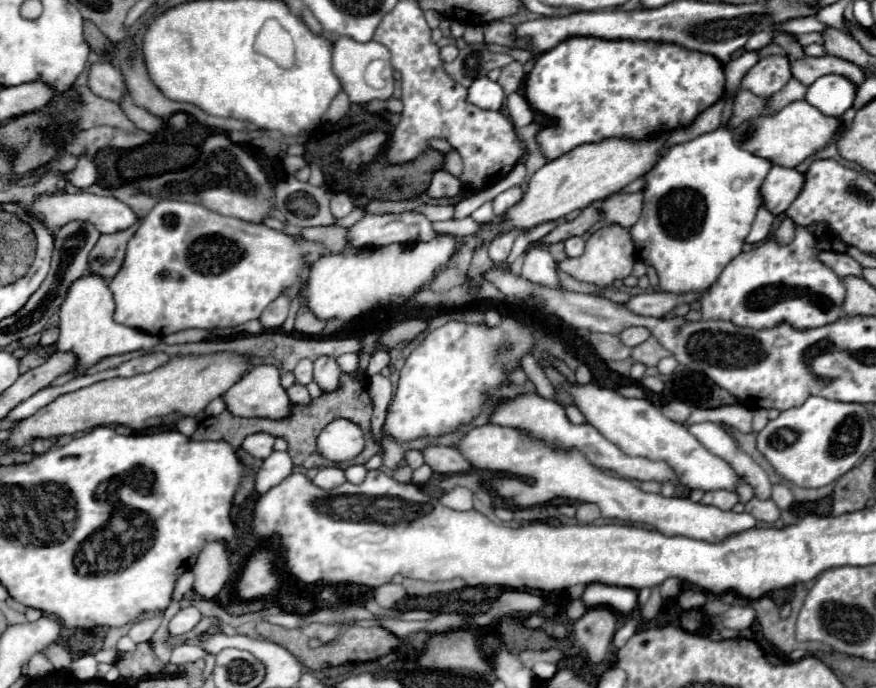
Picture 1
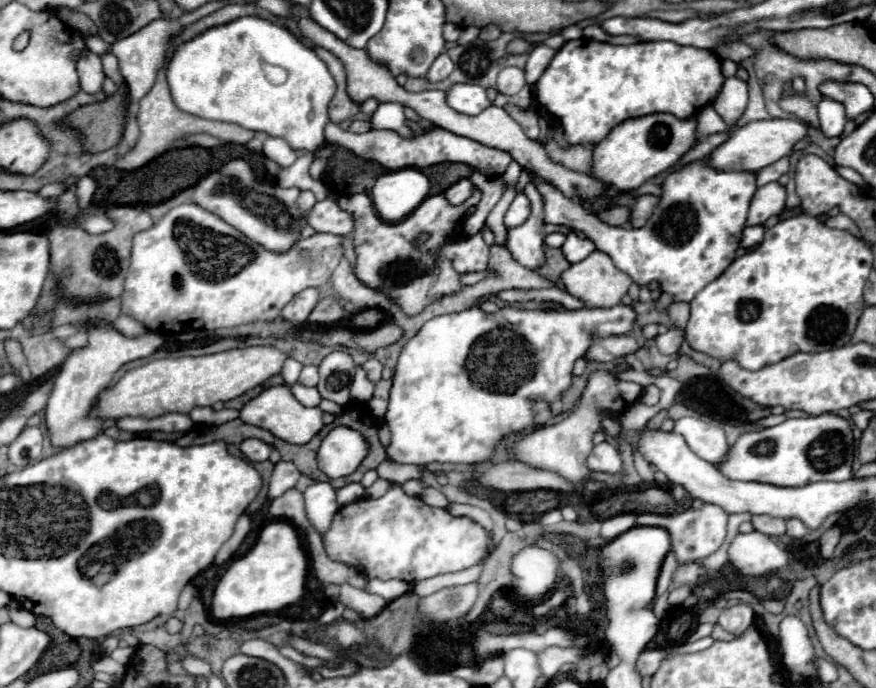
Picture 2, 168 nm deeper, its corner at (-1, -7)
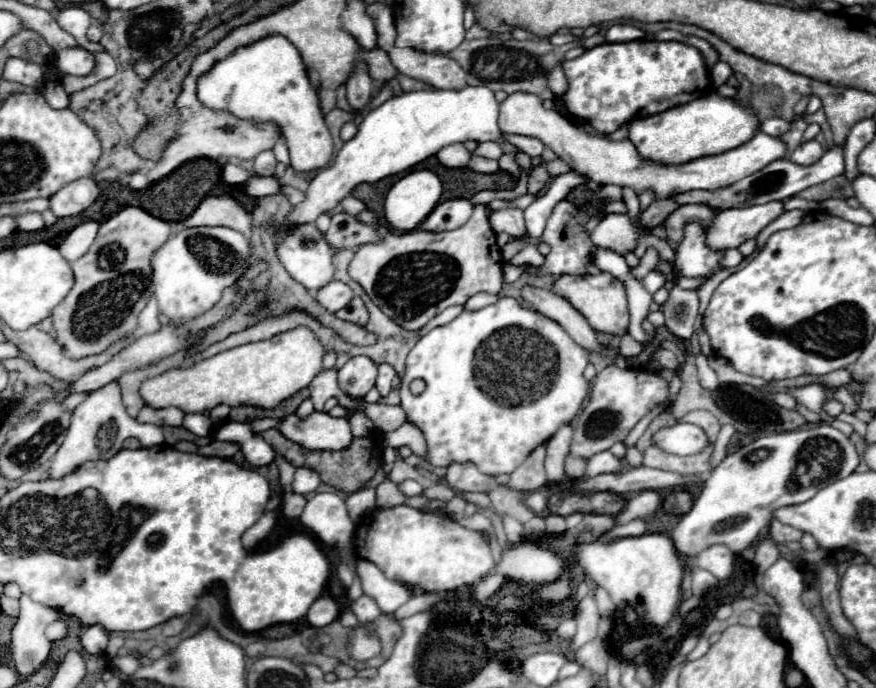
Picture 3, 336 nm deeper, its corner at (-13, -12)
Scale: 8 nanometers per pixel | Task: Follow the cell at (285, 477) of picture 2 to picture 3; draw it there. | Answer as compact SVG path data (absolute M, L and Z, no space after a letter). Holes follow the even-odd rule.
M296 468L296 476L292 482L292 490L296 494L308 494L314 492L320 486L320 476L310 468Z

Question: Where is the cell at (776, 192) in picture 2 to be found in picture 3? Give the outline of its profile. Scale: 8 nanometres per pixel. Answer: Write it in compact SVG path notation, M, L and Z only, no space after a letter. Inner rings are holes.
M780 200L722 210L712 220L706 244L710 248L738 248L744 240L756 238L770 222L774 222L782 214L784 202Z

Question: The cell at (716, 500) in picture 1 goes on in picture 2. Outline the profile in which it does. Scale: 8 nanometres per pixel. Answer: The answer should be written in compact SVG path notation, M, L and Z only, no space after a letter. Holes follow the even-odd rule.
M706 505L698 511L688 509L688 511L678 513L678 515L642 513L636 517L638 525L658 525L658 527L668 529L668 533L672 537L672 549L674 549L676 561L680 565L690 563L690 561L700 561L700 559L712 555L714 551L718 551L718 547L726 539L726 521L728 521L728 513L722 511L722 507L718 507L718 505Z

